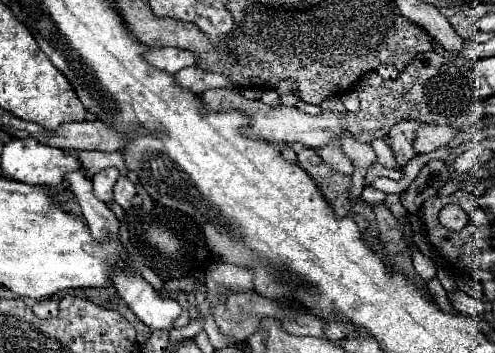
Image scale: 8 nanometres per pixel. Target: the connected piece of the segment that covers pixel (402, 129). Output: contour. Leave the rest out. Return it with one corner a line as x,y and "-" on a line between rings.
403,120
403,122
397,122
389,136
391,136
391,146
393,146
393,154
395,154
395,160
401,168
405,168
409,164
409,160
413,160
415,156
419,156
415,152
415,132
417,128
421,126
419,120

